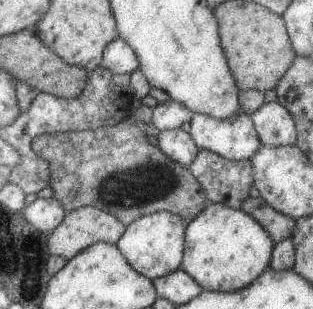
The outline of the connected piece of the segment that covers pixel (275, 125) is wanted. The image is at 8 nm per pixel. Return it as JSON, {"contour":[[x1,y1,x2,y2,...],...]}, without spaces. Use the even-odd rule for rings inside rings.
{"contour":[[278,101,265,102,249,117,264,146,297,145,294,119]]}

